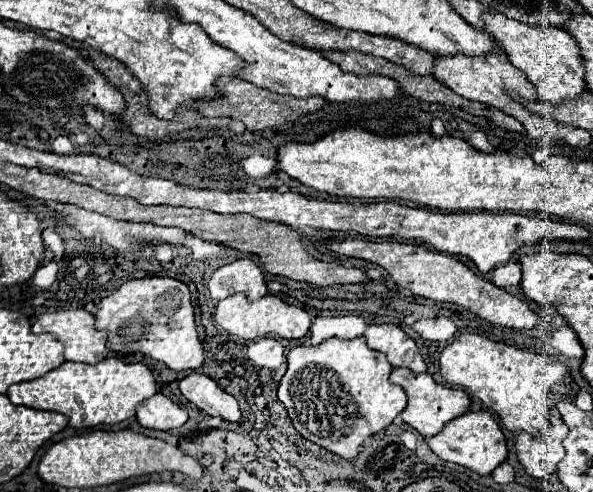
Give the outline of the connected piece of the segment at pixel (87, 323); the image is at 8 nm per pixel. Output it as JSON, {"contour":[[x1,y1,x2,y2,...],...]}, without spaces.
{"contour":[[85,308,47,312,33,324,35,334,51,332,65,346,69,362,97,364,107,356,107,332,93,326,93,316]]}

